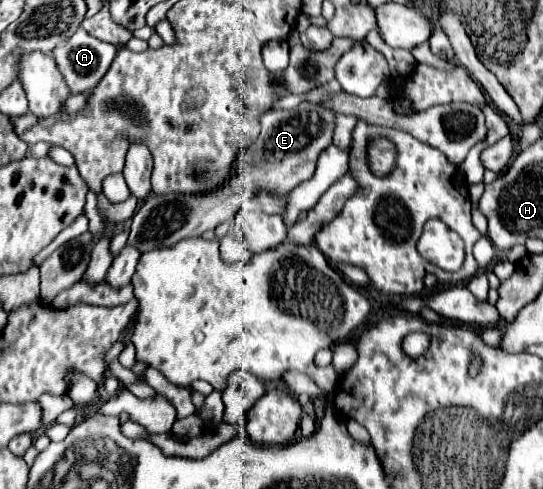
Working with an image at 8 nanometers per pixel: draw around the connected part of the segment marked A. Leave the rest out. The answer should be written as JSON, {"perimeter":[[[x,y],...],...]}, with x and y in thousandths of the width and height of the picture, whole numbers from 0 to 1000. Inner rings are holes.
{"perimeter":[[[153,57],[98,102],[105,139],[112,143],[131,192],[157,192],[157,184],[171,184],[193,155],[208,115],[208,90],[179,82]]]}

